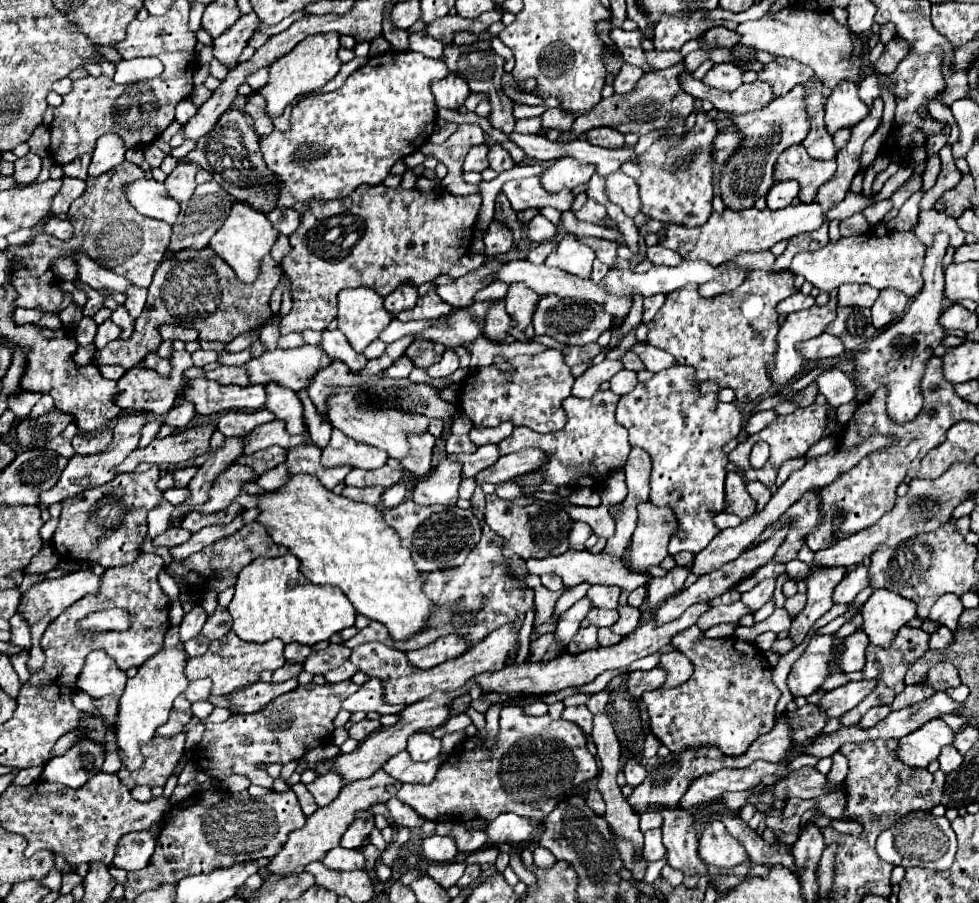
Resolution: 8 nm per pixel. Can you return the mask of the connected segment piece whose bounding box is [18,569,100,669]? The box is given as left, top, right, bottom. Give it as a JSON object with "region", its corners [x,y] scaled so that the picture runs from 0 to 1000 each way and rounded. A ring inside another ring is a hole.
{"region":[[[92,630],[86,632],[78,632],[78,635],[69,635],[67,639],[61,641],[45,641],[41,646],[37,646],[29,657],[22,659],[20,663],[20,672],[18,677],[27,683],[27,688],[31,690],[31,699],[33,699],[33,719],[31,719],[31,730],[29,730],[29,741],[39,741],[45,734],[45,723],[41,719],[41,708],[47,699],[47,694],[61,683],[63,677],[67,677],[74,668],[78,668],[80,663],[84,663],[86,659],[96,659],[102,650],[102,639],[96,637]]]}

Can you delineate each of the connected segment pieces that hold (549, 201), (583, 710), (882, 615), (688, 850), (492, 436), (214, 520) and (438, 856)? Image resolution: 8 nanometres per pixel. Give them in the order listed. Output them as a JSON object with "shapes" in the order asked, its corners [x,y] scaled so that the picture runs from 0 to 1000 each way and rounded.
{"shapes":[[[[550,196],[519,200],[519,203],[515,203],[513,212],[517,214],[517,218],[523,225],[523,231],[527,236],[541,231],[541,229],[547,229],[547,231],[566,229],[570,234],[580,234],[584,229],[584,223],[586,223],[586,216],[582,209],[576,209],[572,214],[556,212]]],[[[588,781],[588,783],[578,783],[574,790],[574,796],[588,801],[599,814],[605,810],[605,790],[601,787],[599,781]]],[[[895,652],[880,670],[880,683],[880,697],[889,705],[889,712],[907,717],[917,697],[936,683],[936,670],[932,663],[923,663],[905,652]]],[[[648,894],[652,900],[674,898],[678,903],[678,936],[682,940],[682,958],[697,965],[701,971],[719,971],[723,962],[711,945],[713,922],[709,918],[709,905],[697,896],[674,896],[674,894]]],[[[515,468],[515,471],[509,471],[505,475],[498,475],[498,473],[482,473],[480,477],[480,486],[486,491],[486,493],[496,493],[496,491],[511,491],[515,484],[519,484],[523,480],[525,471],[523,468]]],[[[237,557],[235,561],[231,561],[229,566],[221,566],[221,568],[204,568],[204,566],[196,566],[188,573],[186,577],[186,584],[192,586],[194,590],[200,590],[204,588],[206,584],[212,584],[212,581],[227,581],[227,579],[235,579],[241,568],[245,566],[247,561],[243,557]]],[[[441,925],[431,931],[431,947],[439,956],[460,956],[468,949],[468,940],[460,927]]]]}

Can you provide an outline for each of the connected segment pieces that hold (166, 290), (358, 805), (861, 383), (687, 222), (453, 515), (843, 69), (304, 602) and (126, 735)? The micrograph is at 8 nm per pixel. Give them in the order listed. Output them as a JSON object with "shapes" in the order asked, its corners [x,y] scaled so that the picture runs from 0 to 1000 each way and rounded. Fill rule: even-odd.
{"shapes":[[[[215,274],[204,278],[188,276],[170,285],[157,300],[155,316],[151,318],[151,333],[145,349],[137,358],[137,369],[133,375],[118,375],[110,380],[106,386],[100,386],[96,400],[118,402],[127,409],[141,404],[141,400],[151,391],[159,389],[163,382],[161,362],[165,358],[186,360],[192,364],[200,364],[204,369],[204,378],[237,378],[241,371],[251,369],[270,355],[276,353],[276,327],[284,318],[288,307],[288,298],[282,289],[272,282],[268,289],[268,300],[261,313],[251,316],[241,309],[241,302],[229,287],[225,287]]],[[[390,849],[374,860],[374,863],[366,863],[366,865],[360,865],[358,869],[349,872],[349,876],[345,878],[345,883],[333,891],[333,894],[327,894],[321,903],[317,903],[313,907],[313,914],[308,918],[302,918],[298,920],[298,925],[294,925],[294,931],[292,936],[286,940],[286,945],[282,949],[276,951],[274,956],[274,965],[276,967],[282,967],[282,969],[292,969],[292,967],[306,967],[311,965],[311,960],[319,953],[329,953],[331,947],[347,936],[347,929],[349,925],[353,922],[353,918],[360,914],[360,909],[364,907],[364,900],[366,898],[372,898],[372,896],[378,896],[380,891],[384,889],[394,889],[396,885],[400,885],[404,880],[404,876],[409,874],[409,867],[407,863],[400,863]]],[[[956,260],[952,274],[946,276],[946,289],[942,298],[944,318],[930,336],[930,342],[923,347],[919,355],[905,362],[889,382],[889,386],[874,389],[872,393],[872,426],[880,431],[885,437],[895,435],[903,429],[905,435],[905,453],[911,466],[925,468],[932,466],[942,455],[942,433],[940,424],[944,417],[946,400],[954,393],[954,386],[962,382],[966,373],[966,364],[960,362],[958,353],[962,347],[962,331],[964,331],[964,298],[962,287],[968,274],[968,260]]],[[[713,123],[713,134],[703,150],[695,156],[695,163],[682,163],[680,154],[672,154],[658,172],[652,174],[654,183],[654,223],[656,223],[656,236],[678,245],[678,247],[691,247],[699,251],[715,251],[723,245],[723,238],[727,238],[727,154],[733,150],[731,136],[725,134],[717,123]],[[701,174],[707,174],[705,181],[699,187],[684,189],[684,183],[693,183]]],[[[411,555],[402,564],[392,564],[390,573],[409,592],[411,606],[421,610],[425,630],[431,635],[458,630],[458,628],[466,628],[474,623],[474,619],[486,606],[492,592],[490,577],[484,573],[484,568],[480,564],[470,564],[466,559],[464,561],[431,561],[431,559],[425,559],[423,555]]],[[[807,7],[795,12],[793,17],[780,17],[778,21],[772,23],[760,23],[754,28],[752,34],[758,39],[756,50],[770,52],[774,56],[784,56],[789,61],[805,63],[829,74],[831,83],[846,99],[850,99],[860,87],[870,87],[870,90],[878,87],[880,70],[876,68],[874,72],[868,72],[866,68],[870,59],[870,43],[866,39],[866,32],[858,28],[848,14],[831,14]],[[860,59],[864,59],[864,65],[858,65]]],[[[296,612],[257,621],[245,632],[239,652],[239,663],[233,670],[233,679],[239,685],[237,699],[255,712],[272,712],[284,705],[290,712],[302,710],[308,714],[323,714],[360,694],[364,685],[364,677],[360,668],[355,668],[355,661],[337,648],[322,648],[311,641],[306,619]]],[[[163,719],[157,728],[151,730],[145,739],[141,739],[139,750],[131,752],[129,765],[123,772],[121,794],[118,794],[118,818],[125,834],[125,845],[131,854],[141,854],[147,847],[147,838],[143,836],[143,825],[153,823],[159,807],[172,798],[172,790],[176,785],[178,774],[190,763],[192,752],[188,748],[190,721],[186,719]]]]}

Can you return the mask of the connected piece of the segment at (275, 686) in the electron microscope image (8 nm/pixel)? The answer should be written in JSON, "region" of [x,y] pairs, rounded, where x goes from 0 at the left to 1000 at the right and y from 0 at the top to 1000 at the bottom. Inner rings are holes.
{"region":[[[296,752],[290,756],[259,756],[257,761],[251,761],[249,765],[239,765],[237,770],[233,770],[235,774],[235,790],[243,792],[243,790],[259,790],[264,785],[268,785],[272,779],[276,779],[280,772],[294,767],[298,763],[304,761],[304,752]]]}

